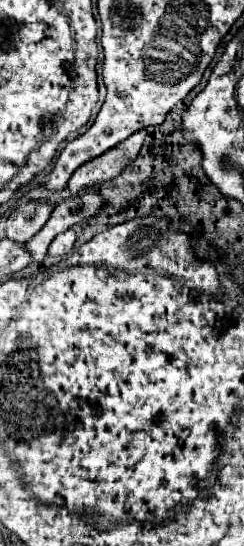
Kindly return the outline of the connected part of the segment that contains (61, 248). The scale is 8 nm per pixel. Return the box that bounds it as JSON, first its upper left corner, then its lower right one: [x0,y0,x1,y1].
[48,229,76,257]

